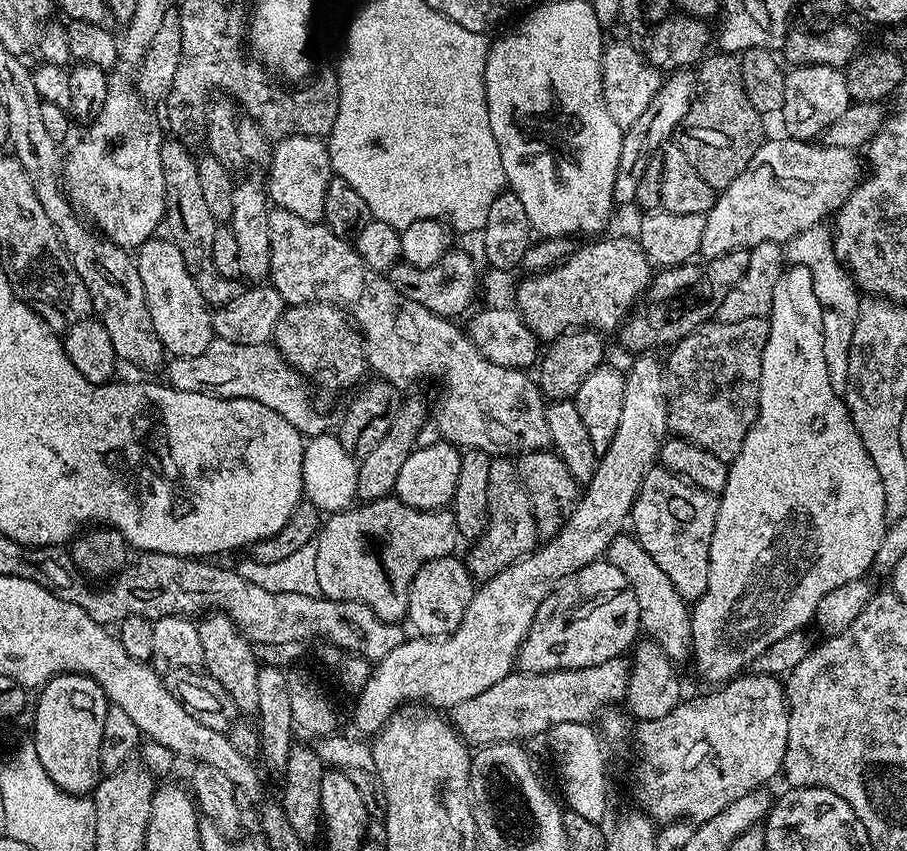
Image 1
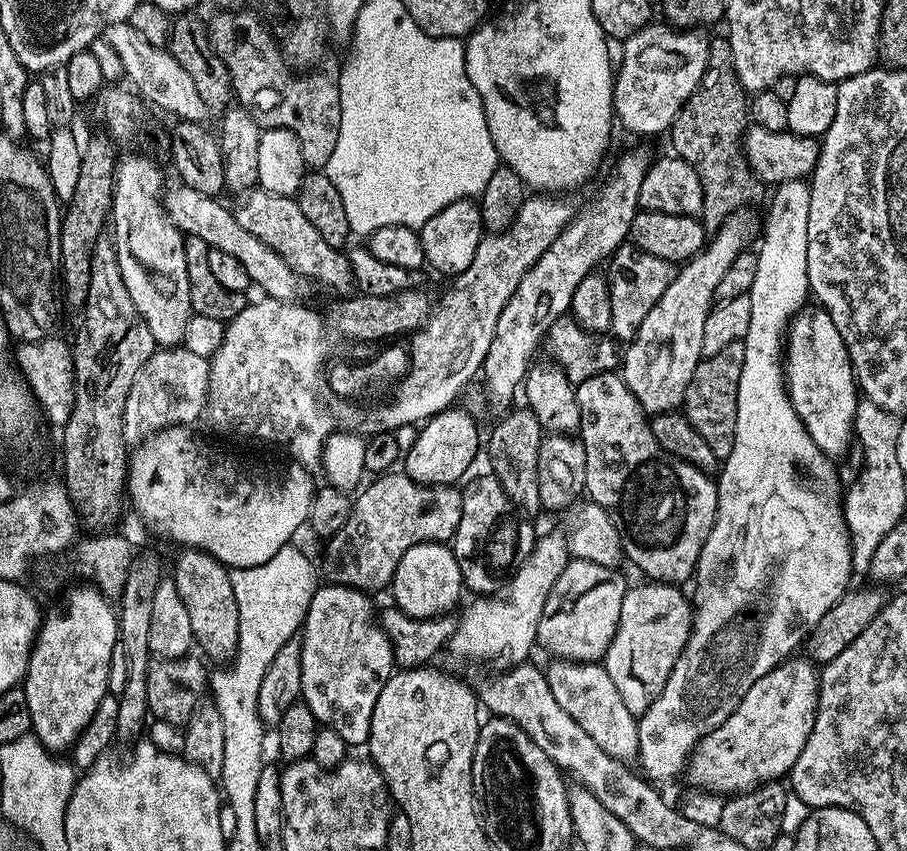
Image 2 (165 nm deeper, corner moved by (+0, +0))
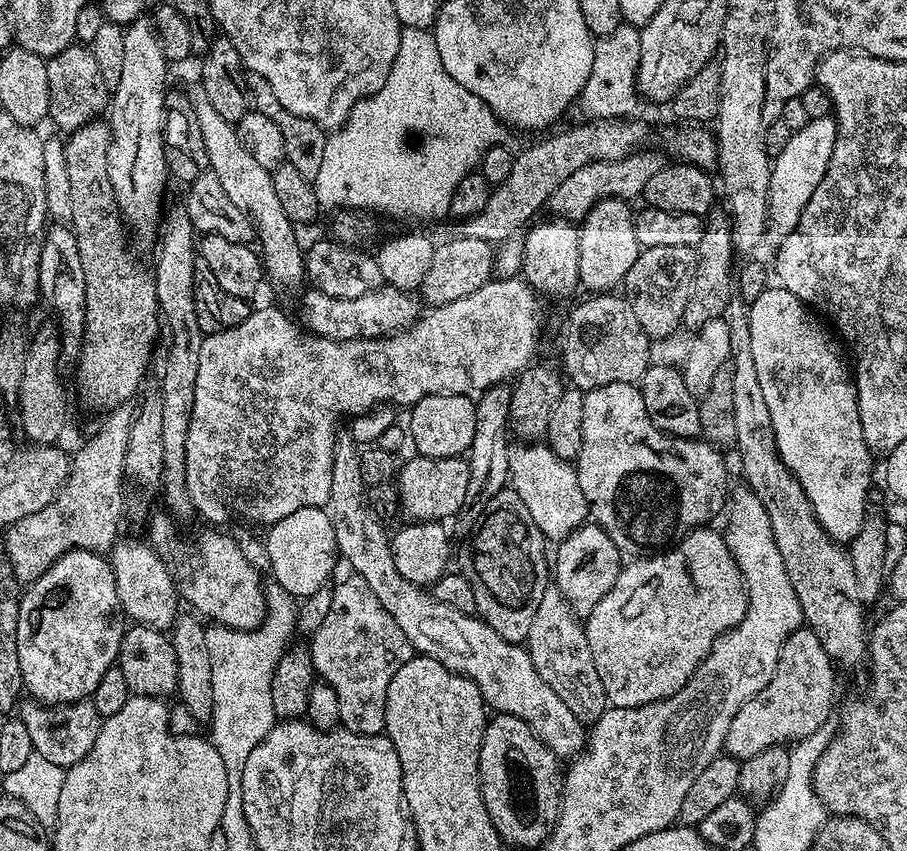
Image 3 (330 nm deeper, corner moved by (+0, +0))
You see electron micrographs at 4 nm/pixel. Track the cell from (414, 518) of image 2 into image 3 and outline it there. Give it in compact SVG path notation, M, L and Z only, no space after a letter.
M419 454L413 455L413 460L408 460L398 468L398 491L400 493L400 512L408 515L407 519L412 522L421 520L434 520L437 522L447 521L459 513L462 502L466 502L466 486L470 486L470 470L467 459L455 456L454 458L426 458Z

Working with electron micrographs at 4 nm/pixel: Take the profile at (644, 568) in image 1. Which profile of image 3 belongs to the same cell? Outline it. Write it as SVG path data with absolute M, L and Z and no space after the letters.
M524 442L517 445L513 445L508 451L511 489L525 503L530 518L534 518L534 526L542 530L545 541L562 541L574 530L581 528L590 516L575 467L569 461L558 458L545 443Z

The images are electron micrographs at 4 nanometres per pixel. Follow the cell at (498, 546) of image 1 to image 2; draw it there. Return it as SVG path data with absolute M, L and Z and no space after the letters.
M527 406L513 407L496 425L492 433L486 436L486 456L492 459L491 475L498 478L502 490L516 503L521 513L541 511L538 494L538 450L545 438L545 431L540 427L538 418Z

